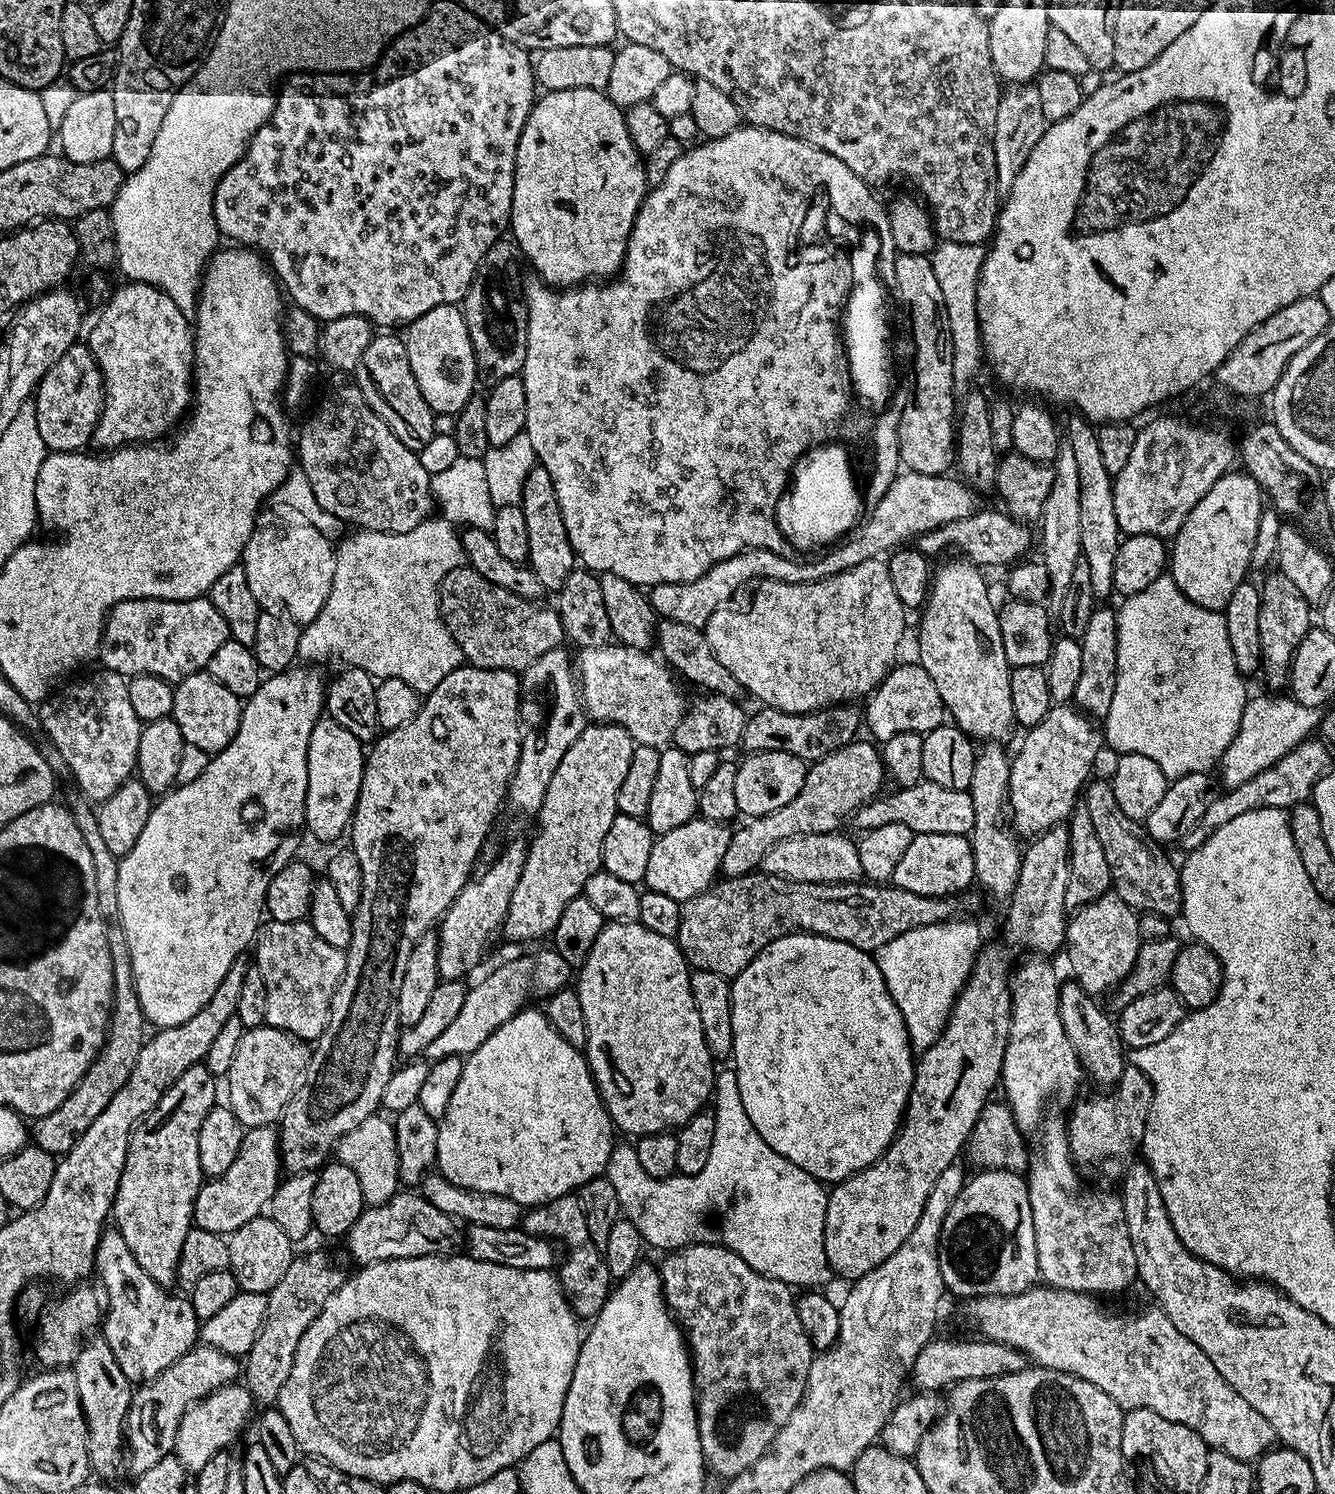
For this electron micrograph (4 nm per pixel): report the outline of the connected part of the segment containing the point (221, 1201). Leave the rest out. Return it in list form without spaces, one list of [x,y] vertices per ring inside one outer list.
[[[272,1126],[247,1129],[242,1146],[238,1146],[238,1158],[234,1158],[226,1174],[205,1179],[200,1185],[192,1211],[195,1227],[227,1237],[238,1230],[238,1226],[246,1226],[250,1218],[261,1215],[267,1209],[281,1179],[280,1137],[277,1129]]]

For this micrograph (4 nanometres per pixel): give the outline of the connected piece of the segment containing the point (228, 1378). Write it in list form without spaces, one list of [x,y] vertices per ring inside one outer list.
[[[200,1344],[182,1354],[178,1362],[166,1366],[158,1378],[139,1385],[132,1393],[128,1421],[124,1423],[127,1471],[133,1477],[141,1476],[150,1466],[162,1462],[162,1458],[173,1455],[183,1415],[195,1401],[206,1399],[212,1392],[233,1383],[241,1372],[242,1364],[237,1357]]]

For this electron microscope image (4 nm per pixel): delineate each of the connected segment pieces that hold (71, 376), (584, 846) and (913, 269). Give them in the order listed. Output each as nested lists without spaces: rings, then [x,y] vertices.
[[[77,342],[46,370],[34,393],[34,403],[38,414],[38,434],[42,434],[42,442],[49,453],[78,452],[89,447],[94,430],[98,426],[98,418],[104,413],[104,379],[102,370],[88,349],[87,343]]]
[[[592,722],[582,730],[582,734],[578,734],[578,742],[566,750],[562,762],[558,762],[558,770],[554,770],[554,778],[550,778],[546,798],[542,798],[538,813],[540,825],[536,828],[536,837],[528,844],[526,866],[522,866],[522,878],[518,878],[518,886],[514,886],[514,898],[510,898],[508,913],[502,925],[503,935],[508,935],[512,940],[551,937],[552,931],[558,926],[558,918],[562,918],[562,910],[566,910],[566,906],[570,906],[570,902],[583,893],[586,878],[601,871],[602,842],[606,838],[606,830],[610,830],[610,822],[614,822],[618,814],[618,790],[626,779],[630,754],[634,754],[636,745],[632,735],[622,726]]]
[[[902,252],[894,262],[895,295],[900,295],[904,308],[908,311],[908,320],[912,323],[912,344],[916,347],[916,389],[912,397],[904,404],[900,412],[900,421],[896,424],[895,451],[900,454],[901,465],[909,472],[943,476],[954,464],[954,441],[956,439],[958,407],[954,400],[954,380],[951,378],[952,344],[948,333],[947,318],[944,316],[941,287],[927,255],[919,256]]]

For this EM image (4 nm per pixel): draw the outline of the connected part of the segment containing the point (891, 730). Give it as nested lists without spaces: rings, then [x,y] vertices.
[[[919,662],[912,664],[897,663],[892,671],[885,676],[875,692],[867,697],[868,709],[862,712],[862,720],[872,731],[871,739],[883,742],[894,738],[894,734],[903,732],[925,733],[934,730],[939,724],[945,723],[946,709],[942,702],[942,694],[938,694],[938,686],[934,686],[934,678],[926,674]]]

